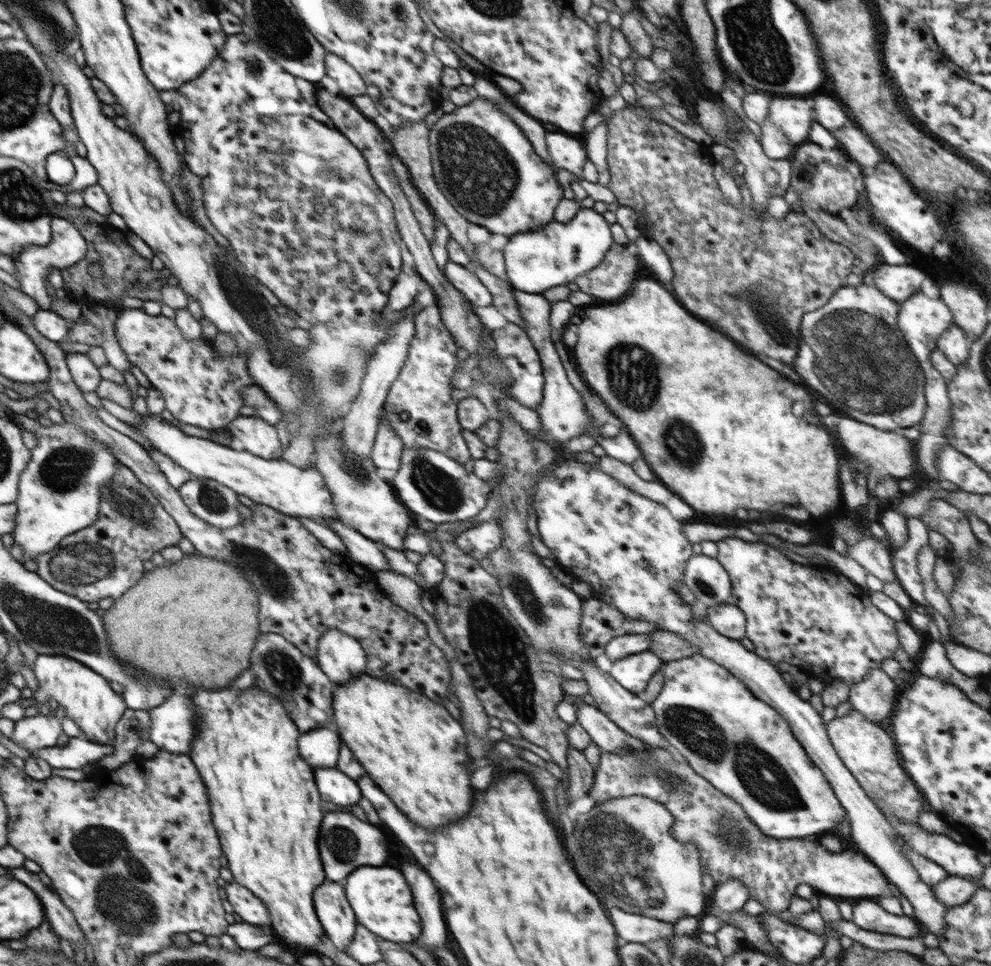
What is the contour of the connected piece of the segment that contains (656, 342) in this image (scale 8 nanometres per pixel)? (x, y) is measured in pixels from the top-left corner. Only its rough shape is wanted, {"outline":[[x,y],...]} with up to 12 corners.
{"outline":[[658,282],[571,350],[694,511],[837,518],[808,392]]}

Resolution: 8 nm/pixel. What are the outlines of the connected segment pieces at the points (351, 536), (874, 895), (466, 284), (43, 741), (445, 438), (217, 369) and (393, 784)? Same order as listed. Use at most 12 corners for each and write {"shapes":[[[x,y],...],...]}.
{"shapes":[[[338,519],[325,525],[371,573],[390,569],[381,546]],[[668,749],[602,752],[589,796],[639,794],[675,815],[715,885],[770,912],[799,884],[902,895],[863,853],[770,838]],[[449,260],[445,277],[474,306],[493,304],[474,273]],[[55,713],[17,720],[10,739],[24,751],[54,747],[63,733]],[[437,305],[415,333],[382,417],[403,448],[471,458],[450,392],[453,336]],[[120,308],[115,335],[173,418],[224,430],[247,356]],[[364,673],[330,727],[412,822],[472,806],[472,758],[442,703]]]}

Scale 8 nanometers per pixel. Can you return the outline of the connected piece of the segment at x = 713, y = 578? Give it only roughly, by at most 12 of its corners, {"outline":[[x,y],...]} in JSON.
{"outline":[[692,555],[683,582],[705,609],[730,602],[716,558]]}

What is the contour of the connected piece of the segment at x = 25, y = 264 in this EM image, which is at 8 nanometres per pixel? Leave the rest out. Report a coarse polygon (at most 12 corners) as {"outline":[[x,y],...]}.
{"outline":[[54,216],[51,241],[12,258],[21,291],[67,320],[47,278],[82,262],[87,240],[72,221]]}

